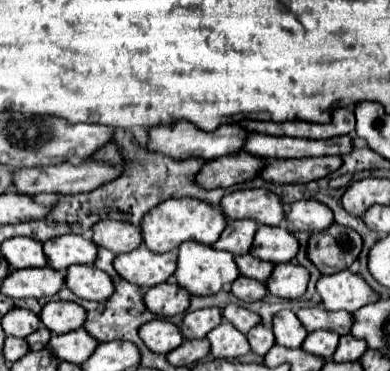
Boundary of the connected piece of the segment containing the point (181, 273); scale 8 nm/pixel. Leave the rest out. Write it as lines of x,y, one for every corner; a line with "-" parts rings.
183,242
179,246
179,260
175,270
175,280
179,286
189,290
193,296
211,296
221,290
229,290
231,284
239,278
239,268
235,264
235,256
229,252
215,250
213,246
201,242

